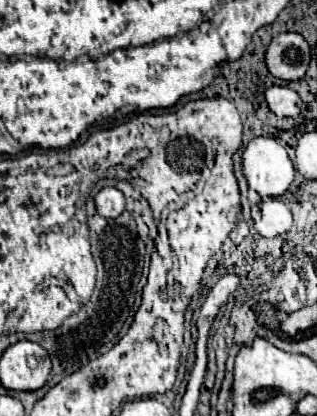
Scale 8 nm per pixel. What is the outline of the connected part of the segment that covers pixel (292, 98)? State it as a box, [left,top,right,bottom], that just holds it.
[266,87,300,117]

